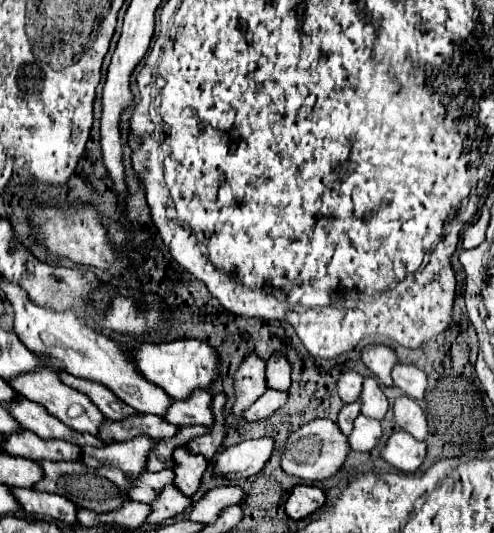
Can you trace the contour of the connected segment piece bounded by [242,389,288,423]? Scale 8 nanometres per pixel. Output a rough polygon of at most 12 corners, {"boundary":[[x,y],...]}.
{"boundary":[[268,389],[242,419],[254,423],[270,417],[288,399],[288,393]]}

